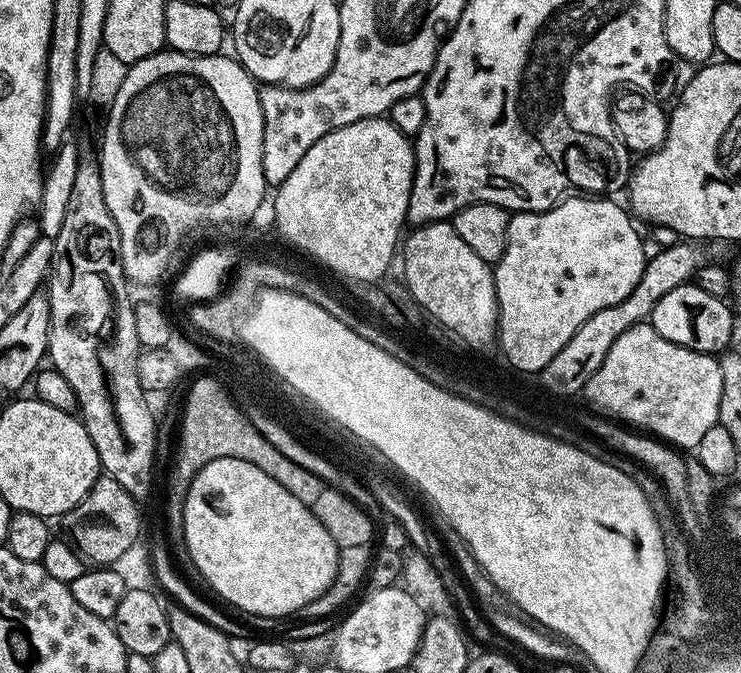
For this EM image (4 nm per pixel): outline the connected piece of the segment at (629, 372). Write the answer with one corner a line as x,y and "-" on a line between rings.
651,323
635,324
630,326
630,330
626,330
626,334
618,336
614,346
610,346
606,362
602,362
594,378
590,378
586,389
587,396
590,403
597,404
601,408
599,409
601,413
625,425
635,426
677,449
692,450
698,442
702,442
702,434
706,434
706,430
710,430
710,426
717,424
720,419
722,402
720,361
715,355
695,352
662,338
662,334
658,334
658,330
654,330

